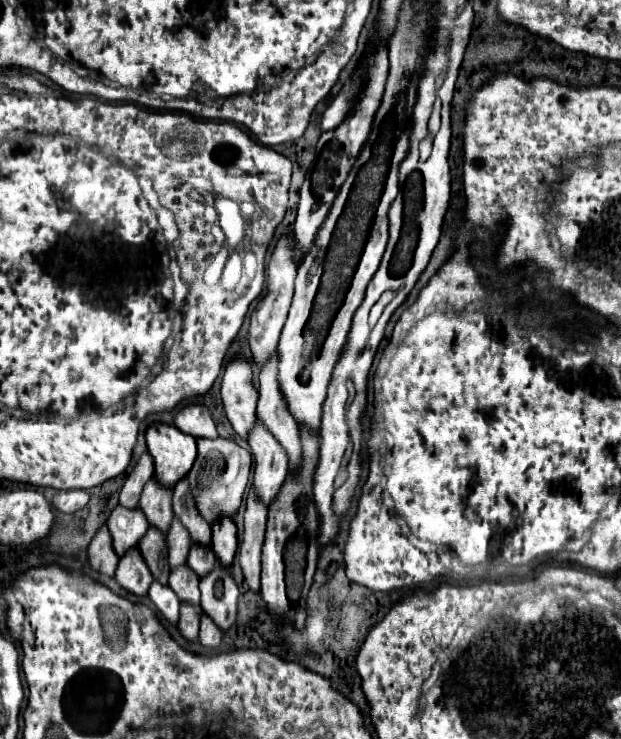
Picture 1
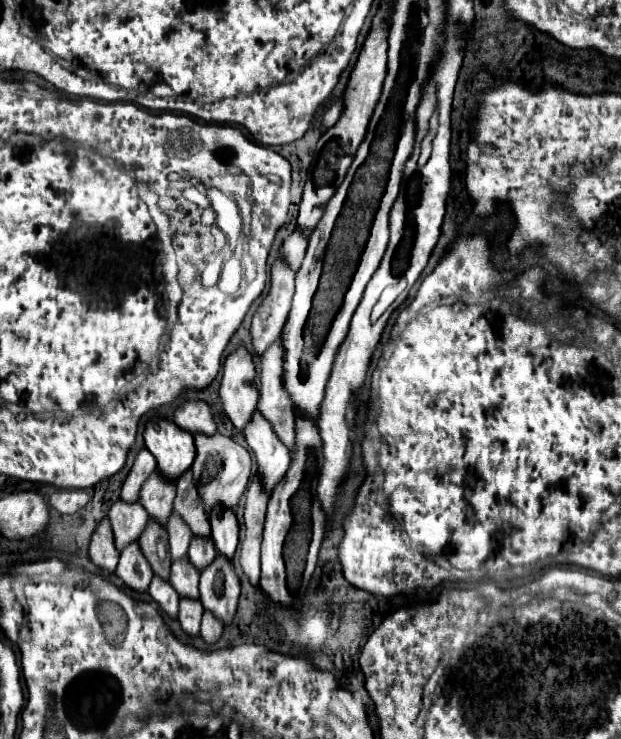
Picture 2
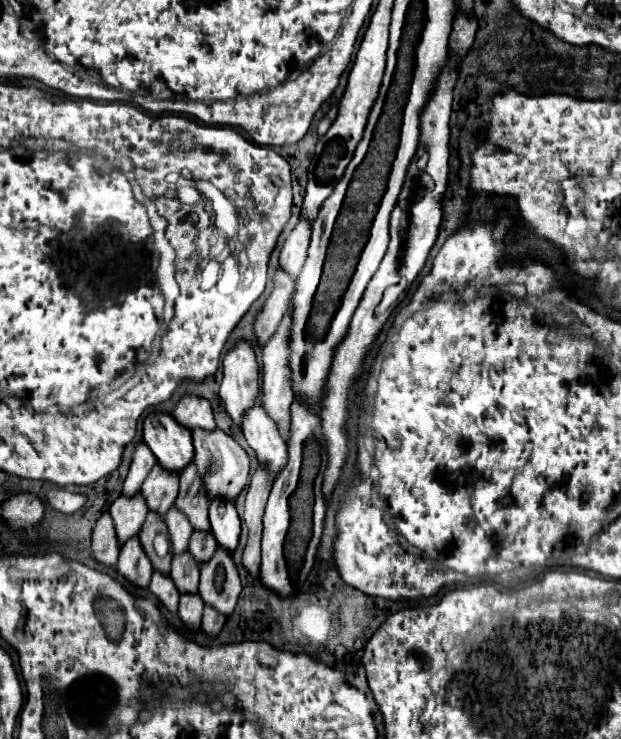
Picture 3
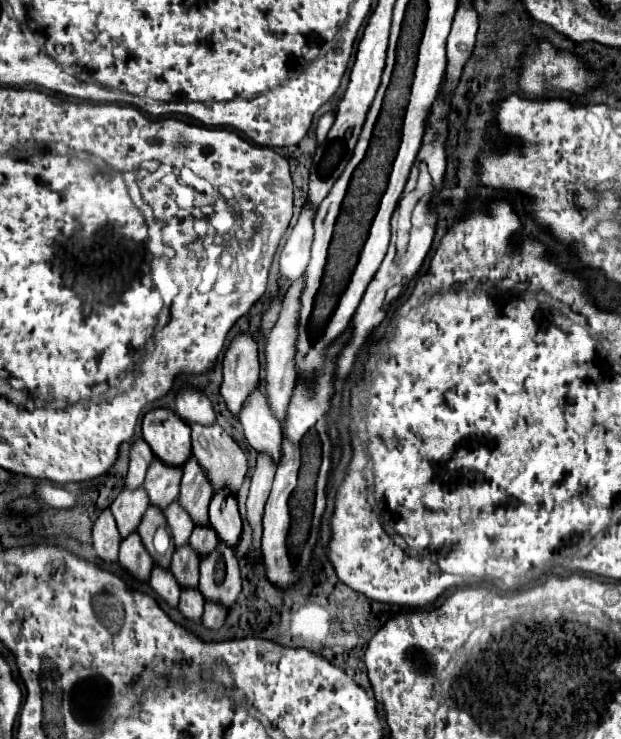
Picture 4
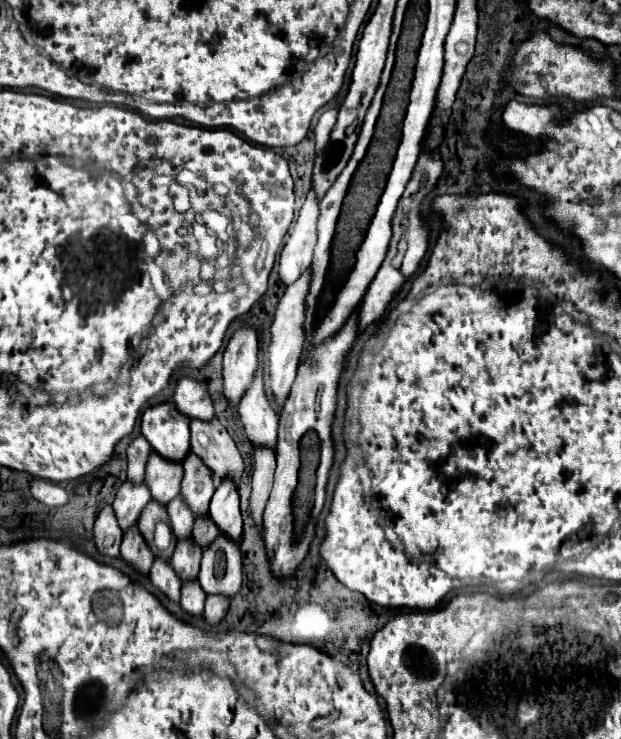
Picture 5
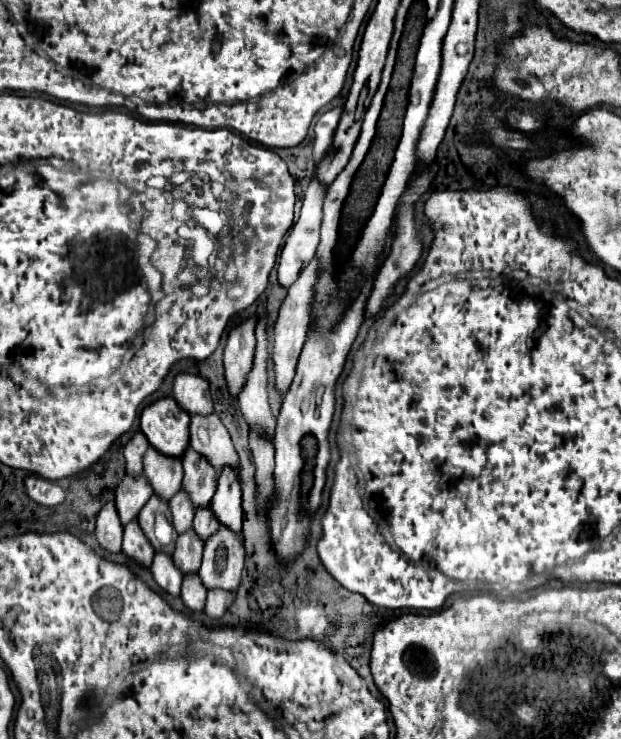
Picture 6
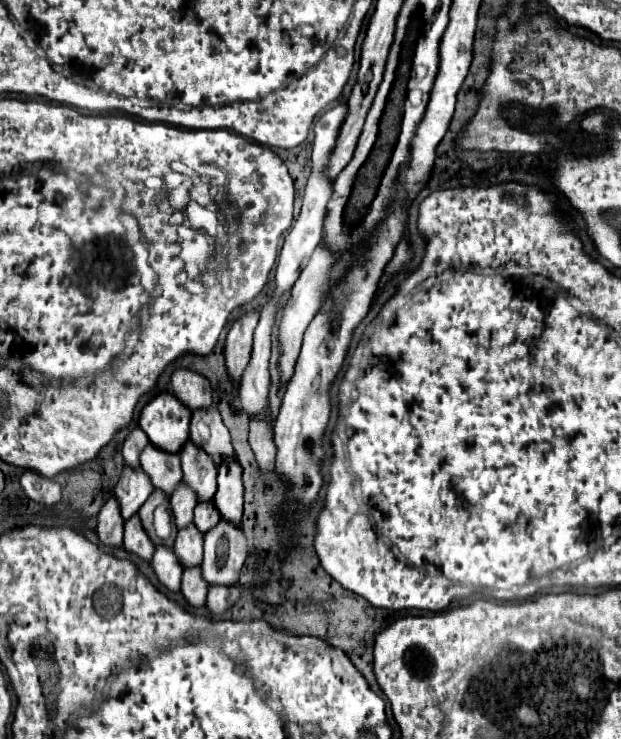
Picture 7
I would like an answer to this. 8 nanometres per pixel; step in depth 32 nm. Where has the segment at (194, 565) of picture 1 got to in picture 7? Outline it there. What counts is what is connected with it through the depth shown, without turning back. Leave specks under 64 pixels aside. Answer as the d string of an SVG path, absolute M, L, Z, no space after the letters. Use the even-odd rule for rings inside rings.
M212 500L204 502L204 504L196 504L194 510L194 526L200 528L202 534L210 532L216 524L218 524L218 516L216 516L216 508L212 508Z

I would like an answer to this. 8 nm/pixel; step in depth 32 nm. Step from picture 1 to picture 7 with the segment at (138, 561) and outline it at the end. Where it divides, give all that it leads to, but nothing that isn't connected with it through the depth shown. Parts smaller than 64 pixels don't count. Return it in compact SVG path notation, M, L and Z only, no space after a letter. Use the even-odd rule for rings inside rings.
M132 516L132 520L128 520L128 522L124 524L124 548L126 548L130 554L136 554L138 558L142 558L142 560L146 560L146 562L152 560L154 544L150 542L148 534L144 532L138 516Z

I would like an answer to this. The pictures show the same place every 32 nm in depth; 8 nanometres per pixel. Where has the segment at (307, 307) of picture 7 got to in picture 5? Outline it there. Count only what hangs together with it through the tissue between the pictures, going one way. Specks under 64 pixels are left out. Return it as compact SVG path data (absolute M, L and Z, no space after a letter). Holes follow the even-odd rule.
M304 272L294 284L290 284L278 304L276 310L276 318L274 324L270 328L270 346L268 346L268 370L270 370L270 390L272 390L272 398L274 404L278 408L278 414L290 394L292 382L296 378L296 370L298 370L298 358L300 358L300 336L302 336L302 328L300 328L300 320L304 320L304 292L308 292L308 272Z

